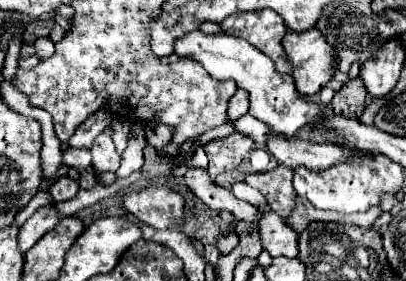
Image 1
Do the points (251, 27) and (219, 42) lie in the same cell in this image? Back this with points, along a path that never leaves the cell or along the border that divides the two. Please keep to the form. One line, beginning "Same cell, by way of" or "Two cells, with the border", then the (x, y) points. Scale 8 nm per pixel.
Two cells, with the border (222, 30), (227, 35), (233, 35), (233, 37), (240, 37), (245, 39), (245, 41), (249, 41), (250, 45), (254, 45), (256, 49), (263, 53)

